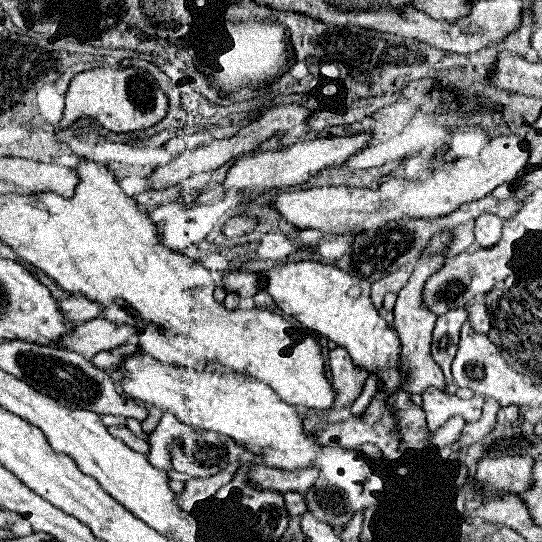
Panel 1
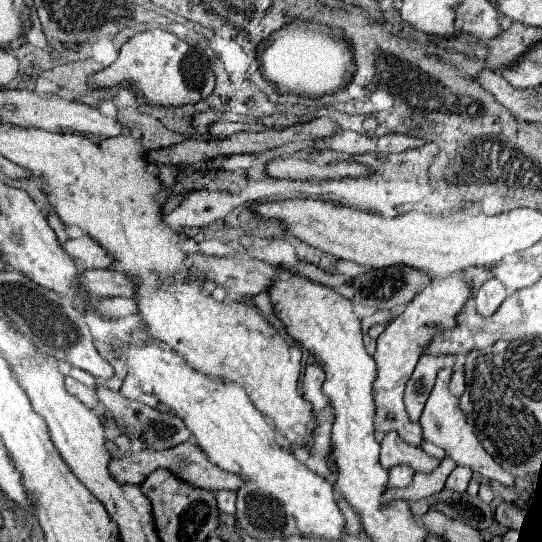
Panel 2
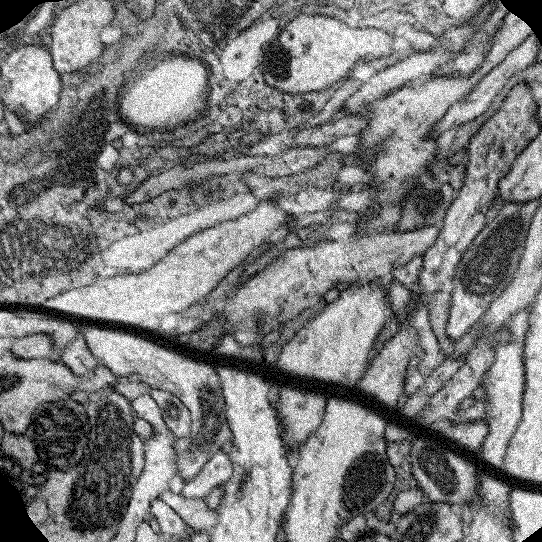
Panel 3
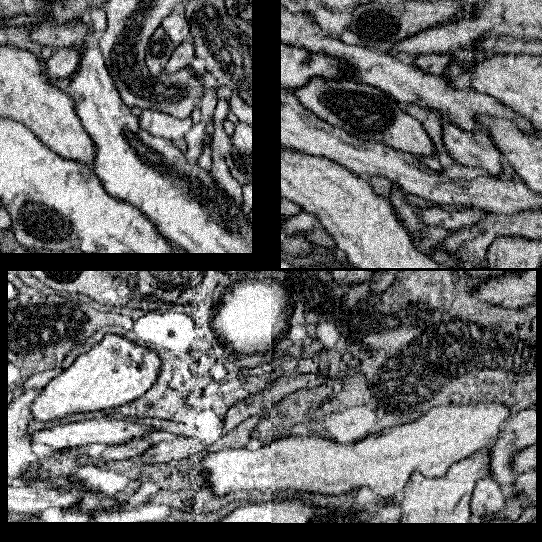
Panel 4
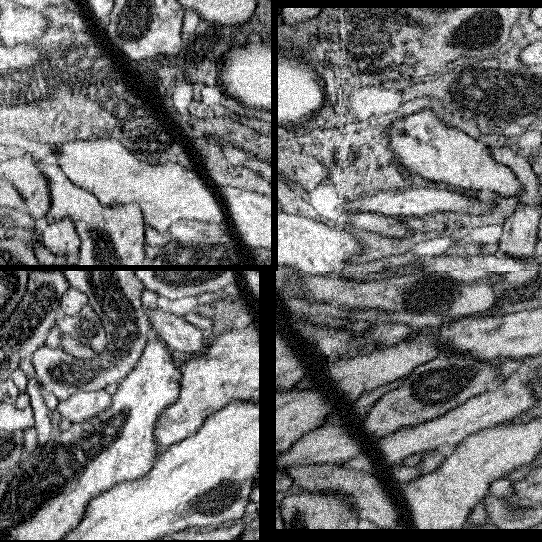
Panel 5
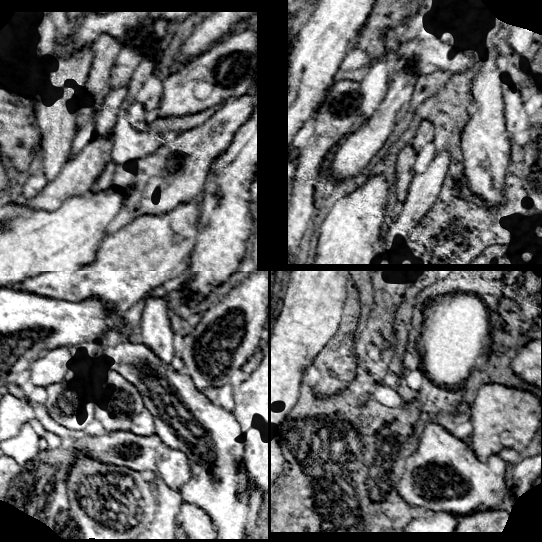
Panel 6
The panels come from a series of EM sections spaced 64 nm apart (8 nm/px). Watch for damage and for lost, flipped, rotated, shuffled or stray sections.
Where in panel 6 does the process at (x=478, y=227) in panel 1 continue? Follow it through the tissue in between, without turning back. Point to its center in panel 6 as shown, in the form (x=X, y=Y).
(x=173, y=468)

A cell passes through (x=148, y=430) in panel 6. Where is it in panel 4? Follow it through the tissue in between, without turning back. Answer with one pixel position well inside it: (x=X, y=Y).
(x=175, y=25)

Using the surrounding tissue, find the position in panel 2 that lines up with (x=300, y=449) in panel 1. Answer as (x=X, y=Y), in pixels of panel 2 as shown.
(x=249, y=450)

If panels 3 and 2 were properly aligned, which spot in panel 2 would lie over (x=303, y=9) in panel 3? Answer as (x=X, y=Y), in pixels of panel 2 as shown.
(x=151, y=32)

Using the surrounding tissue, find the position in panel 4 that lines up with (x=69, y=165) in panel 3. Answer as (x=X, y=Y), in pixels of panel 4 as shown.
(x=360, y=315)

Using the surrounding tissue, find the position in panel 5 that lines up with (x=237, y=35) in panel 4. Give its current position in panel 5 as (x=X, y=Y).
(x=9, y=317)

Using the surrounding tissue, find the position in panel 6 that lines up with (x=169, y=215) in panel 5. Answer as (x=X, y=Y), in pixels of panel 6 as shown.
(x=250, y=388)

